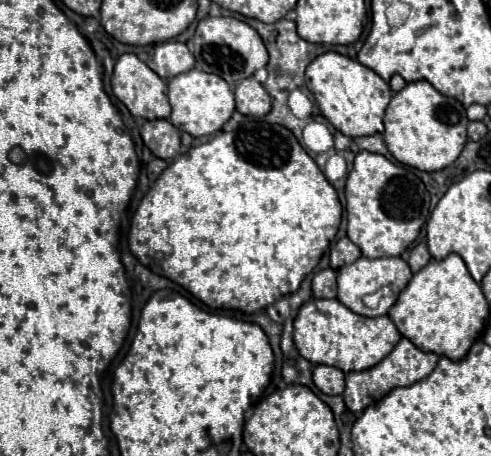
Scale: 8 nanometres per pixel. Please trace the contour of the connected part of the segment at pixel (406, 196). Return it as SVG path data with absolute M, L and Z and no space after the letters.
M358 152L346 180L348 238L366 258L400 256L420 234L430 214L430 194L408 166L394 164L382 154Z

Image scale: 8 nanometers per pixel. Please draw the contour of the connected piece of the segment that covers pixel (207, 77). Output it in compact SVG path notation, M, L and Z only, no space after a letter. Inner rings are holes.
M196 68L182 72L178 76L172 76L168 80L168 98L172 104L172 116L170 122L192 136L210 136L222 130L222 126L230 120L234 112L234 92L228 86L226 80L220 80L220 76L210 72L200 72Z

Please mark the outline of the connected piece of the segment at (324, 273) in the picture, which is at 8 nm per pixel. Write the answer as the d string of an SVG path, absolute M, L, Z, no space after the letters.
M332 268L316 272L312 278L312 292L316 298L336 298L336 272Z

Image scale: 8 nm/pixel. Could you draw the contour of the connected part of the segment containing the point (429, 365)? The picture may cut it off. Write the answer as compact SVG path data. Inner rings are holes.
M402 336L402 340L394 346L394 350L376 366L362 370L362 372L348 372L346 374L346 390L342 394L344 404L360 414L364 408L368 408L370 404L376 404L376 400L380 400L384 394L388 394L392 388L398 386L408 386L414 384L416 380L422 380L424 376L428 376L428 372L432 372L432 368L438 364L438 356L434 352L424 352L420 348L416 348L408 338Z

